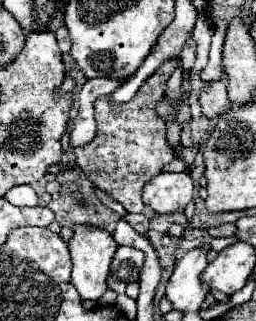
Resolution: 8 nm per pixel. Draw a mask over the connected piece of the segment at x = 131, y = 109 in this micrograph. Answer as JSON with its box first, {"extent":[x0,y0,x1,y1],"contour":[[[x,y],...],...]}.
{"extent":[73,59,179,219],"contour":[[[171,59],[159,67],[125,105],[111,105],[107,95],[97,97],[93,103],[97,135],[91,143],[73,149],[75,161],[93,185],[111,193],[129,213],[143,213],[149,219],[155,213],[141,201],[141,189],[155,173],[161,173],[163,165],[173,161],[173,151],[165,137],[165,123],[161,117],[155,117],[155,105],[165,97],[165,85],[179,63],[179,59]]]}

